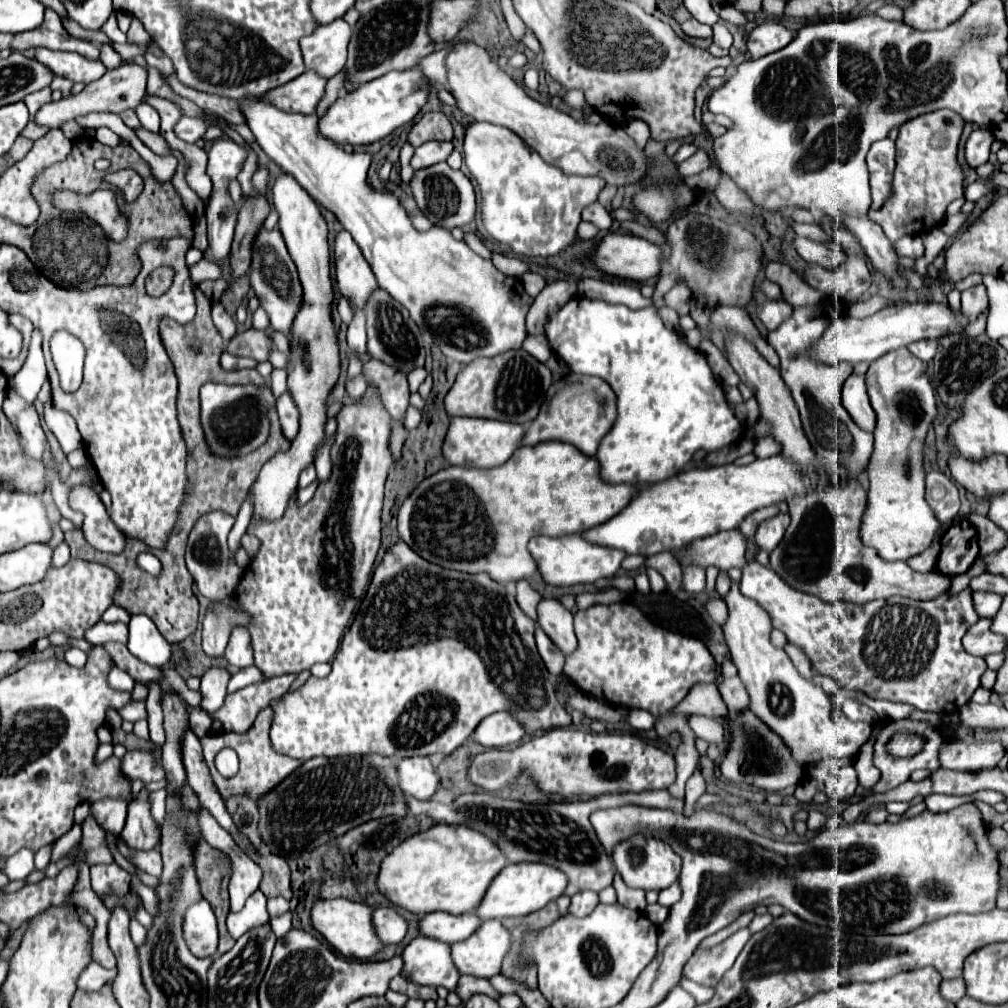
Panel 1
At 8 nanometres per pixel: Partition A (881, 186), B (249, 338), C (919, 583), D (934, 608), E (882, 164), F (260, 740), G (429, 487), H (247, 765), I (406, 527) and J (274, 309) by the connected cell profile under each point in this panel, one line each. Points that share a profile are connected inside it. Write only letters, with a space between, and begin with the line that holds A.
A E
B
C
D
F H
G I
J

